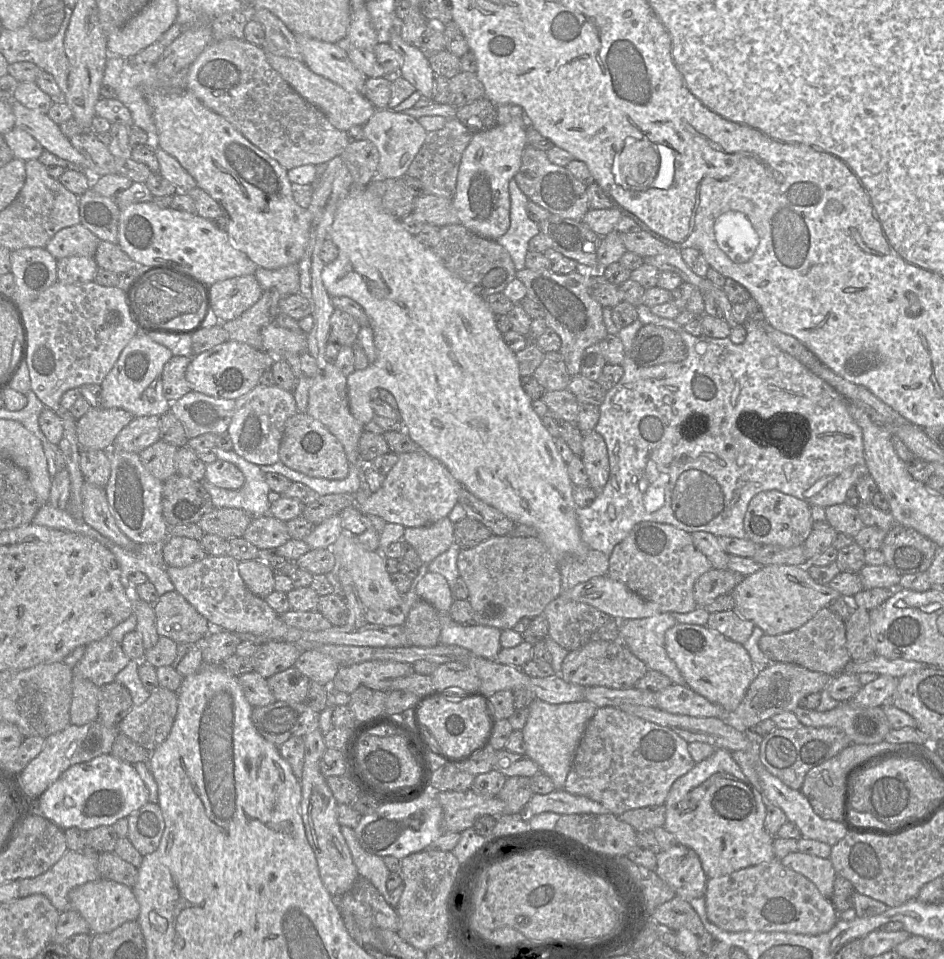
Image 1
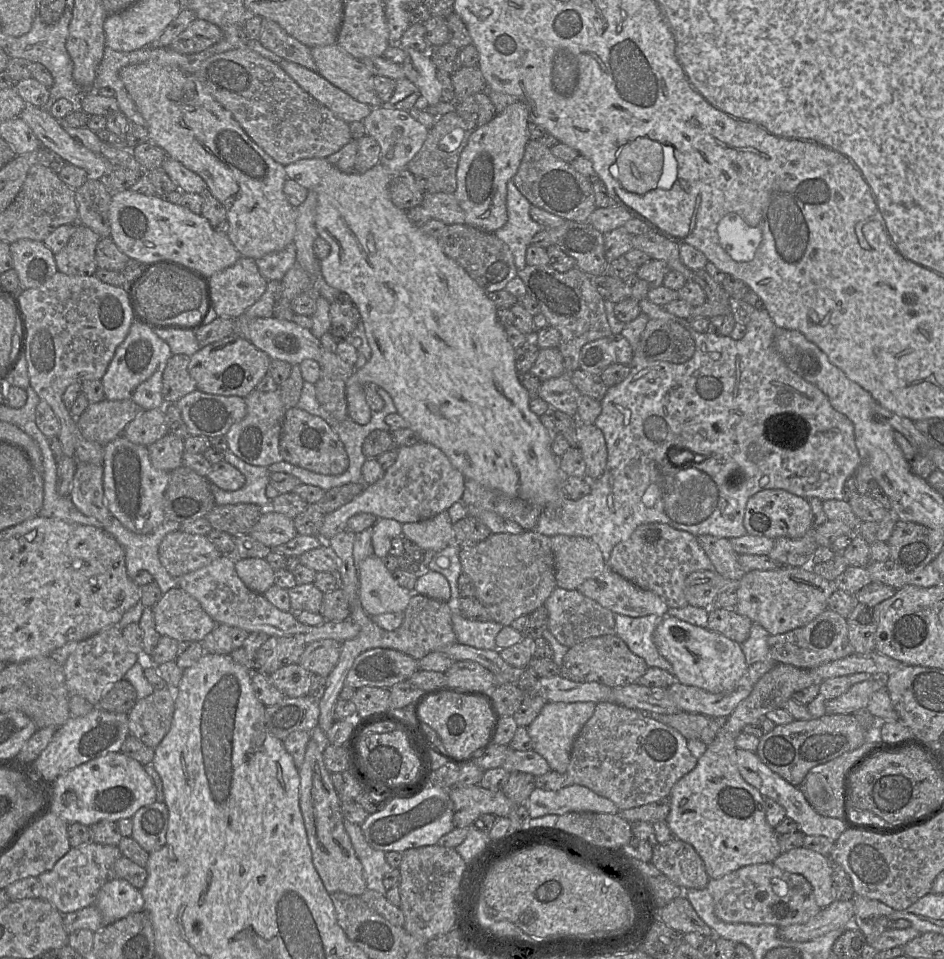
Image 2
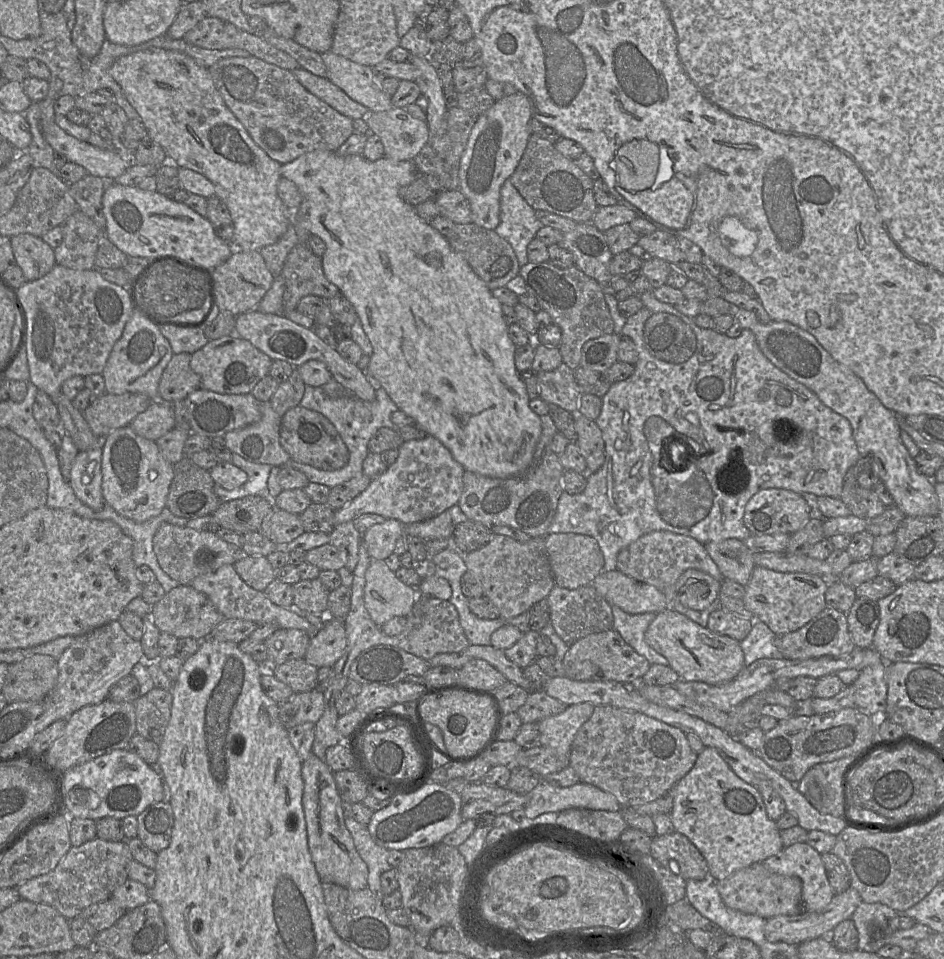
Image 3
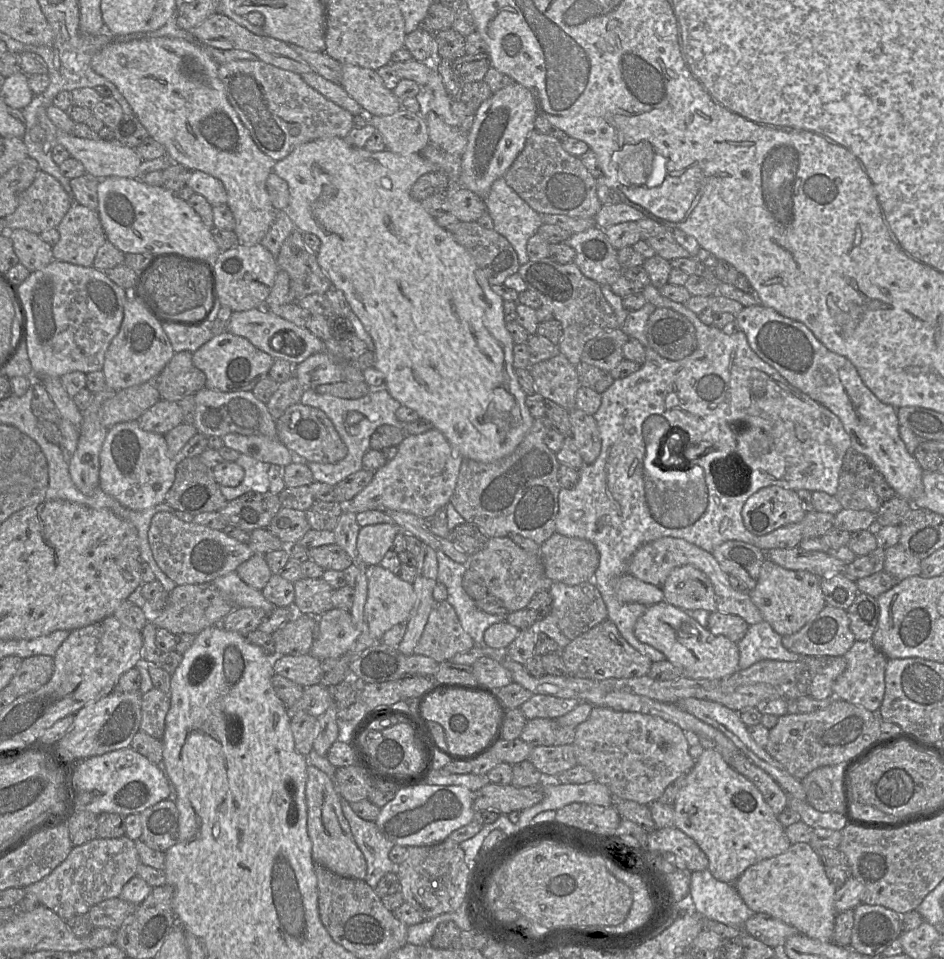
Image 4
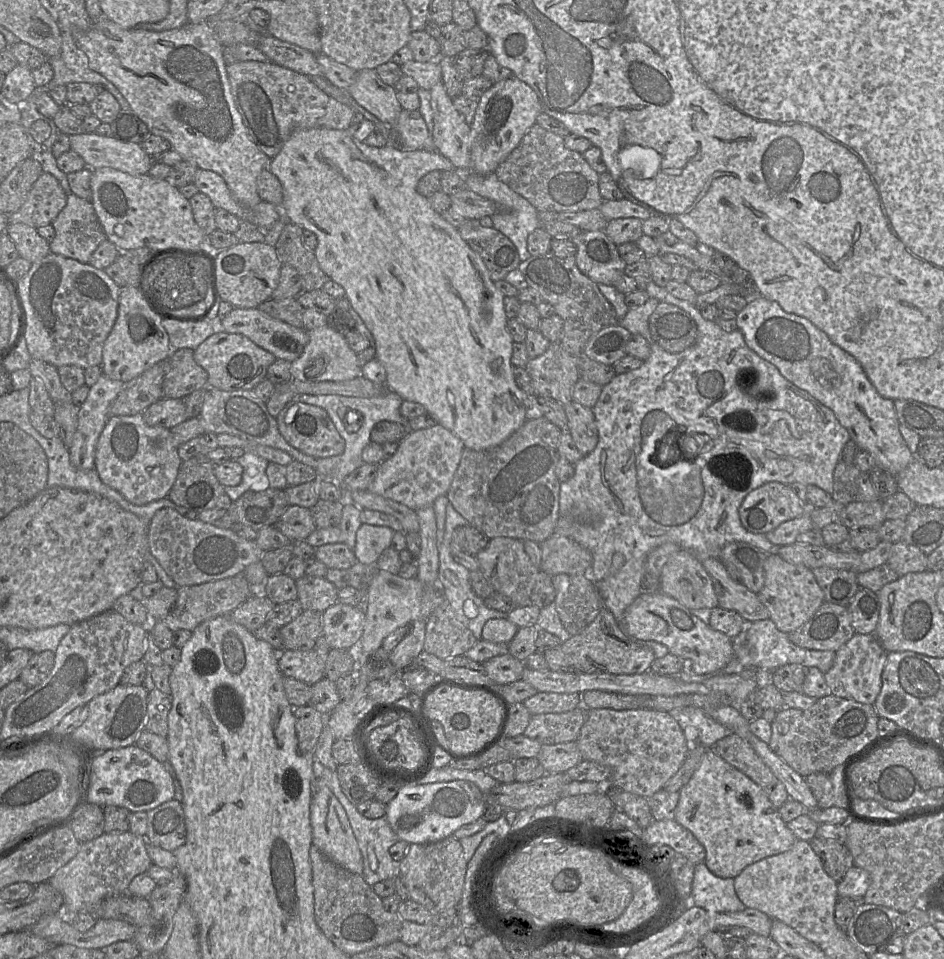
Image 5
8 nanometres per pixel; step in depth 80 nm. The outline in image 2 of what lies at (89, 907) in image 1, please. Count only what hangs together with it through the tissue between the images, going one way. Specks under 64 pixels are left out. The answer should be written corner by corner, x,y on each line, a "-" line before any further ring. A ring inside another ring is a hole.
113,878
99,890
95,904
99,909
104,925
108,926
127,915
144,910
144,898
125,879

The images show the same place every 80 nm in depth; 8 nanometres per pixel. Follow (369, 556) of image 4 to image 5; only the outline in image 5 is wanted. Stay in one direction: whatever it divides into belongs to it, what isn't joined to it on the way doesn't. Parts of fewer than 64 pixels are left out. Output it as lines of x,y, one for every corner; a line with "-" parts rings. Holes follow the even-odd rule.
362,524
356,533
356,561
374,567
384,550
390,547
394,531
384,526

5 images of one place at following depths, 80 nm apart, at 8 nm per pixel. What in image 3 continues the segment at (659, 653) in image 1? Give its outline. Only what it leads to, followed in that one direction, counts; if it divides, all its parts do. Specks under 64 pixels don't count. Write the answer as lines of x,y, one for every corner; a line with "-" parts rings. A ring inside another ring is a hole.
611,606
613,628
638,654
652,664
669,665
668,660
656,652
644,640
644,634
658,613
628,614
619,607

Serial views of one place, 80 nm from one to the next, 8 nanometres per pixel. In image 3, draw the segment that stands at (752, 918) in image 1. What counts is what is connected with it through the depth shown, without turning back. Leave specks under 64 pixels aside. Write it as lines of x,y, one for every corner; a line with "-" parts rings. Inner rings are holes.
755,863
738,870
729,877
716,882
724,904
733,910
757,915
764,919
776,916
797,916
803,911
802,881
798,877
788,877
772,873
763,863

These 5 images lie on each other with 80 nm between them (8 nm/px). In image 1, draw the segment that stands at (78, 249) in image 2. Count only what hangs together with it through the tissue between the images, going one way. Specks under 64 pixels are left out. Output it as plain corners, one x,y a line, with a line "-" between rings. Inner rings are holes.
93,257
61,258
57,260
57,279
65,284
91,282
95,280
98,267

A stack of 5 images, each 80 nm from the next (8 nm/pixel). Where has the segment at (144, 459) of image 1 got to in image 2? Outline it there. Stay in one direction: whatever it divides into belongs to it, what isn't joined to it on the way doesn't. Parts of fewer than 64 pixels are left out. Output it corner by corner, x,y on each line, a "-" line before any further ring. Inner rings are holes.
167,434
147,446
152,465
159,470
171,472
182,465
185,452
184,440
172,434

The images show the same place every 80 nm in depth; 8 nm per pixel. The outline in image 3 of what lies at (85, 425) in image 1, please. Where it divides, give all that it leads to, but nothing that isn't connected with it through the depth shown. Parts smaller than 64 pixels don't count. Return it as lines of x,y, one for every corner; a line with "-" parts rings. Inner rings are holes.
104,393
92,399
83,415
92,433
104,439
112,431
129,426
152,402
153,399
141,393

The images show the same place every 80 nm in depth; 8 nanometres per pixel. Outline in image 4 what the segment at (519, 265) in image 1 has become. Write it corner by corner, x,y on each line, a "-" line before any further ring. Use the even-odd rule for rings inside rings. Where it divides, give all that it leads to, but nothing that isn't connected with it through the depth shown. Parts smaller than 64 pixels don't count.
505,181
493,182
483,201
486,204
494,227
514,247
520,265
527,263
527,242
543,224
542,215
532,209

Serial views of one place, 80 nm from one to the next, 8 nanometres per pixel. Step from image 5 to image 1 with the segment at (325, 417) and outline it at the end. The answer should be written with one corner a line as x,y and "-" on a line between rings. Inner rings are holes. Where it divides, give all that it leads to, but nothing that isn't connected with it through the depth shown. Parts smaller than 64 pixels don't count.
298,412
286,421
279,458
288,468
312,478
342,480
349,474
343,445
324,424
305,412

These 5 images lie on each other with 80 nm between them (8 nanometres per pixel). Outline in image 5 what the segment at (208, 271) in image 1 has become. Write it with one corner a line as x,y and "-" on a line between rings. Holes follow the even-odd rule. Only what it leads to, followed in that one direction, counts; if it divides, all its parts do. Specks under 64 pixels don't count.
102,167
92,172
91,190
91,203
106,239
121,252
143,247
158,252
214,252
207,247
207,236
196,223
189,200
167,180

